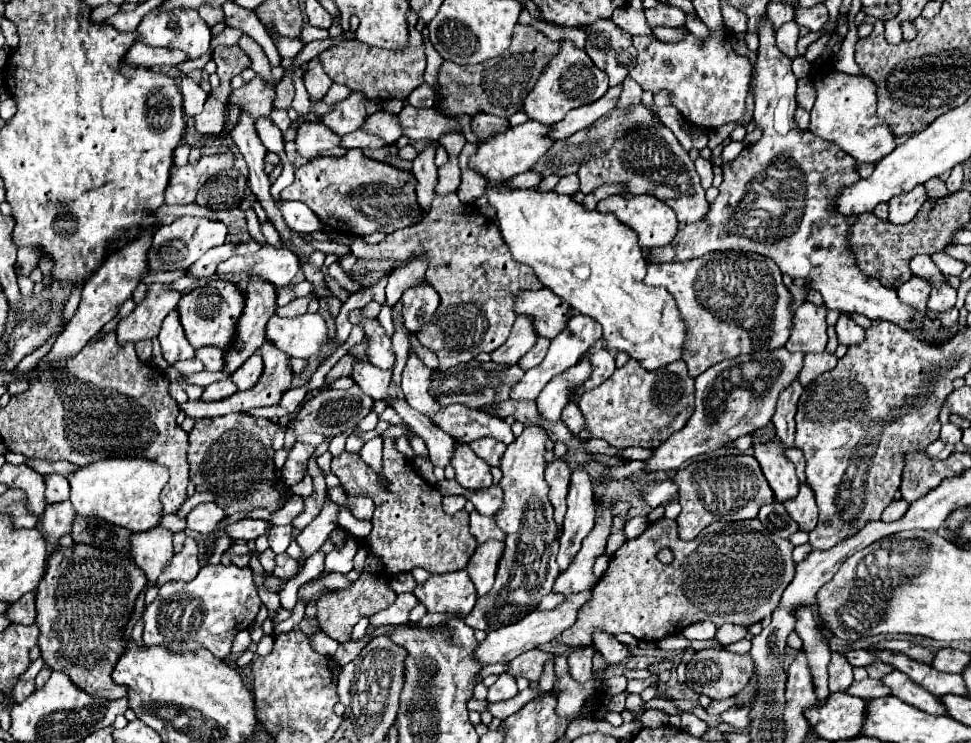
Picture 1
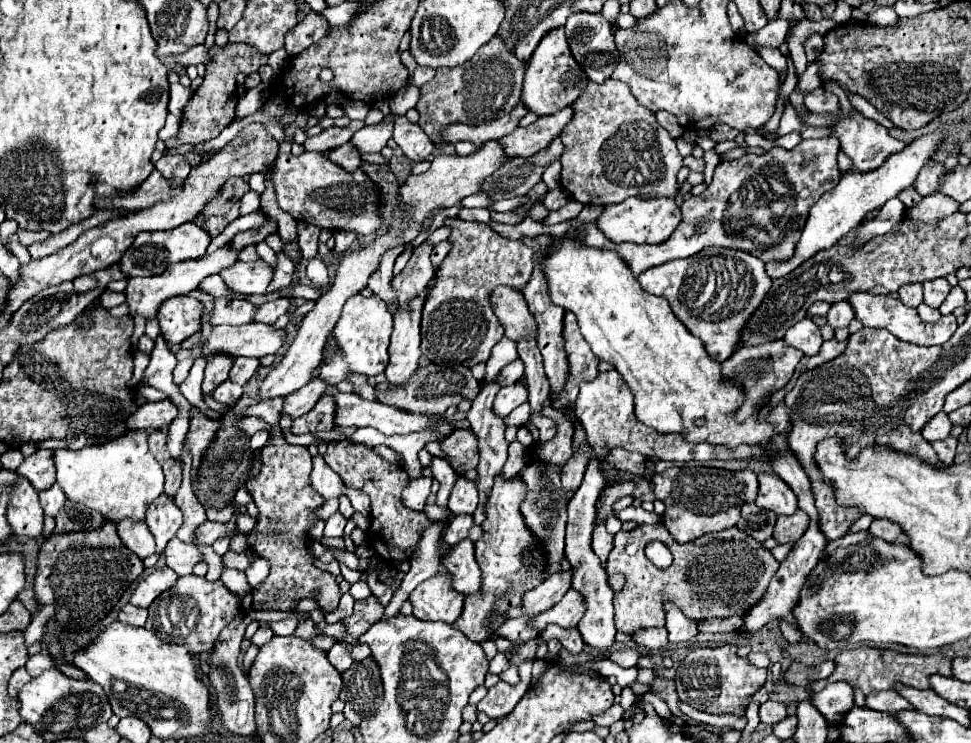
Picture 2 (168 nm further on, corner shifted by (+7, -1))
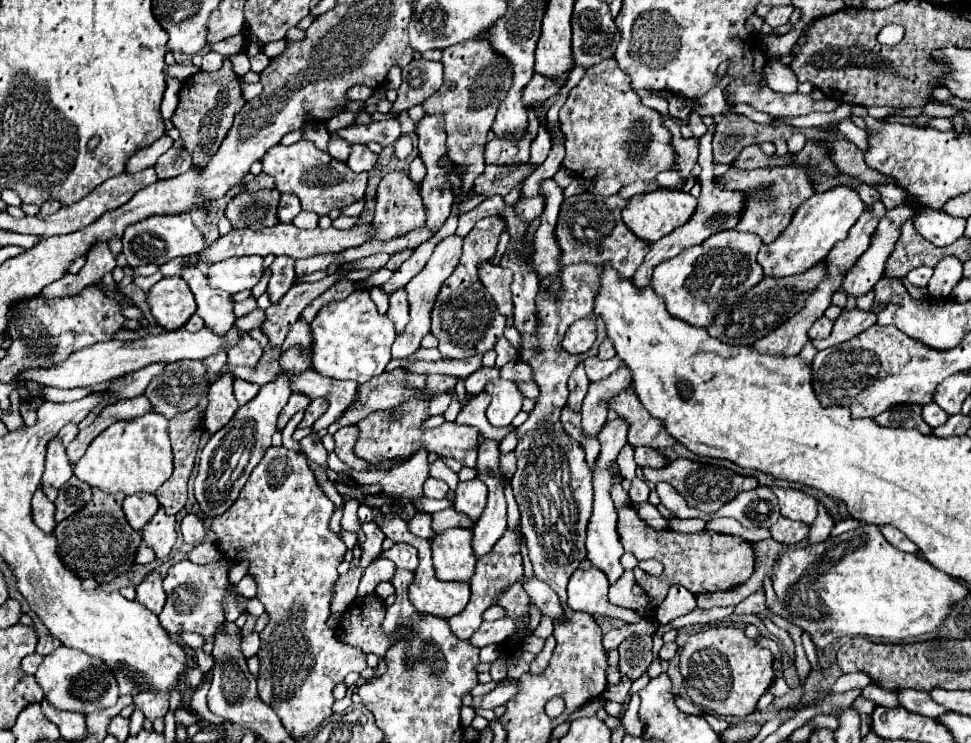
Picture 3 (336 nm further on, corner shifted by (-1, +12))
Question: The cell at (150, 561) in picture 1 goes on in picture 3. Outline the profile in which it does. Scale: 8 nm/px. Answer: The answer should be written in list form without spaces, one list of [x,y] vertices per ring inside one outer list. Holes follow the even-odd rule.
[[[134,493],[134,495],[124,497],[122,507],[132,529],[142,531],[142,527],[154,517],[160,505],[152,493]]]

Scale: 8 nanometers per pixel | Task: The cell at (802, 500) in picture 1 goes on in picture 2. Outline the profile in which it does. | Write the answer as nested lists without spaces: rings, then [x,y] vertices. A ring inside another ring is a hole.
[[[796,510],[790,516],[778,516],[776,526],[774,526],[774,538],[784,544],[784,542],[796,542],[804,532],[806,526],[810,526],[810,516],[804,510]]]

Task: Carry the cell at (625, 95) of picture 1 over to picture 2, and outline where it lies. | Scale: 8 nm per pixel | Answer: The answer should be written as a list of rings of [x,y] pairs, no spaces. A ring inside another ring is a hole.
[[[590,82],[586,92],[572,104],[574,118],[562,130],[566,150],[562,154],[562,188],[582,204],[618,204],[630,196],[676,198],[680,192],[676,174],[682,156],[676,140],[656,122],[654,112],[638,104],[624,82]]]

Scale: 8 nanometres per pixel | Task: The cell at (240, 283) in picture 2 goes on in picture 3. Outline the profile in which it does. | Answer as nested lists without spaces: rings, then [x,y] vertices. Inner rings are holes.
[[[230,257],[222,263],[214,263],[208,267],[208,283],[214,289],[226,293],[238,293],[244,289],[252,289],[262,277],[262,257]]]

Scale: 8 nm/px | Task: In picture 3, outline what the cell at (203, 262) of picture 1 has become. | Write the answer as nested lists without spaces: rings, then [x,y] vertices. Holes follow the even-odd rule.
[[[286,193],[286,195],[282,195],[282,199],[280,199],[280,205],[278,205],[280,209],[278,209],[278,217],[280,217],[280,221],[282,223],[292,223],[292,219],[300,213],[300,201],[298,201],[298,197],[294,197],[294,193]]]

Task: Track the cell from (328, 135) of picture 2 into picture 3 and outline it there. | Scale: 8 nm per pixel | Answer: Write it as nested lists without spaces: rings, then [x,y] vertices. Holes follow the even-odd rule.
[[[332,137],[332,139],[330,139],[330,143],[328,143],[328,153],[330,153],[336,161],[346,163],[346,161],[348,161],[348,157],[350,157],[350,143],[346,143],[344,139]]]

